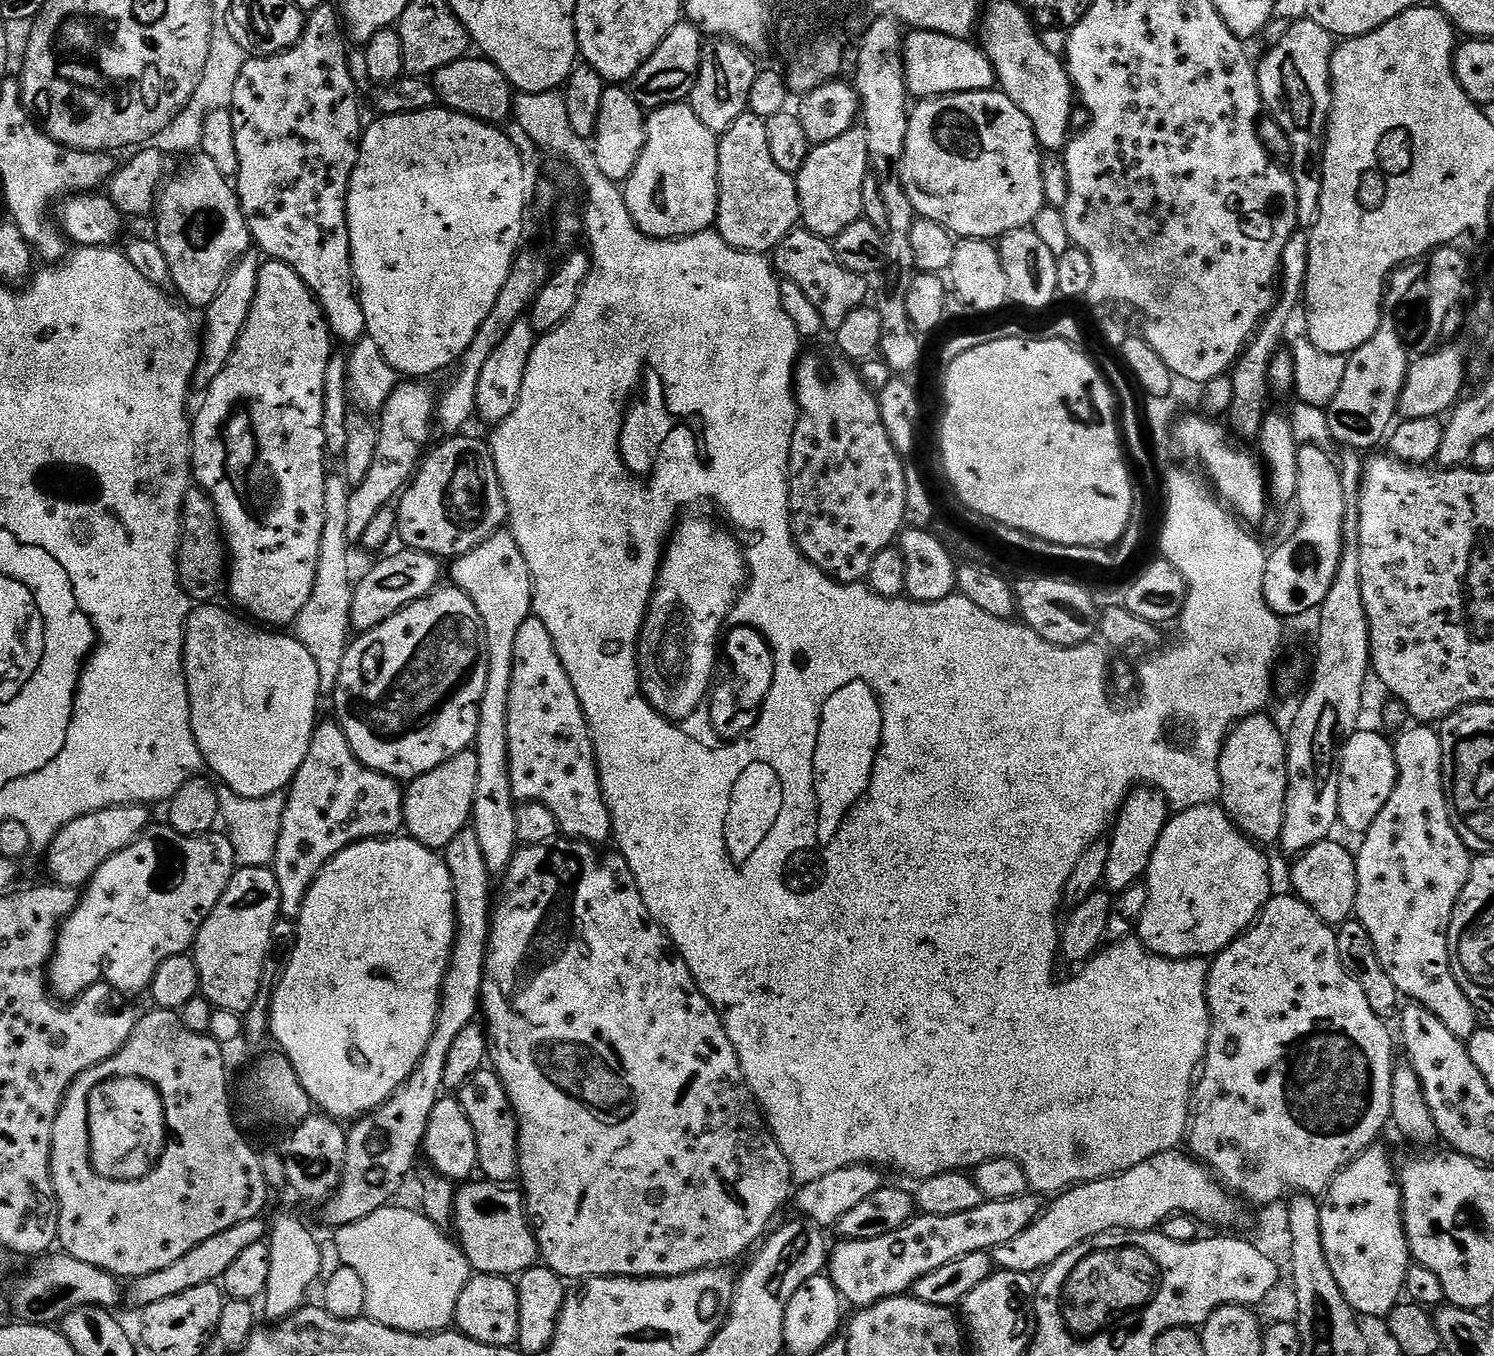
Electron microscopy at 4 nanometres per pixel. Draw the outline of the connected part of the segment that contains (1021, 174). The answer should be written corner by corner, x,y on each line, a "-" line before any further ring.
999,90
990,92
955,92
949,96
938,96
935,98
924,98
919,101
920,104
911,109
908,118
908,129
906,130
906,150
902,158
900,167
900,183
904,186
904,193
910,198
914,206
917,217
925,220
933,220
942,225
945,230
951,232
957,238
966,240
990,240
1008,235
1009,232
1016,232
1019,228
1028,228
1035,225
1036,215
1046,207
1044,202
1044,186
1042,178
1044,177
1044,161
1042,159
1042,149
1040,143
1036,140
1034,126
1022,110
1007,94

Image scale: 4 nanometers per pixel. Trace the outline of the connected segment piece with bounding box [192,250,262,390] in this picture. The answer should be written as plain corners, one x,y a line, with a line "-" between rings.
249,250
232,267
222,290
218,290
218,298
214,298
214,302
210,302
210,306
203,313
204,340
202,336
198,344
196,372
192,375
192,383
197,389
200,387
200,390
207,390
214,382
214,378
218,378
218,374
222,374
222,370
230,362
236,344
240,341
242,330
250,318
254,294
258,290
258,274
261,263
261,257
255,251

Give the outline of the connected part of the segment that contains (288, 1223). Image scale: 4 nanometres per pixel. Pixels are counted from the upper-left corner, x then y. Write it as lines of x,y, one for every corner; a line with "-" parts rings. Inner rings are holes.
278,1214
268,1224
267,1246
270,1250
270,1276
262,1297
265,1314
272,1322
279,1322
303,1307
308,1288
318,1280
321,1270
319,1239
305,1224
290,1214

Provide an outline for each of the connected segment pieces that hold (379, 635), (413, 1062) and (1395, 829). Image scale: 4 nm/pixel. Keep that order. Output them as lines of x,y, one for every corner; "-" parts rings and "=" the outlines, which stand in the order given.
447,587
408,604
369,632
359,633
347,645
336,691
330,697
331,703
336,703
334,719
346,734
352,753
366,767
400,782
411,782
458,753
469,751
478,734
478,710
488,669
484,627
465,592
=
385,838
382,840
363,840
357,844
351,844
346,850
342,850
332,861
330,861
320,873
316,875
315,882
310,886
310,890
304,899
304,905
300,911
299,918
294,922
296,928
296,941
292,944
292,953
288,956
288,965
284,968
284,973
280,976
280,981
276,984
276,989
270,992
270,1011
268,1013
268,1022
270,1025
270,1036
276,1039
275,1047
290,1060
297,1072
298,1080
302,1084
302,1089
306,1090
306,1094
312,1100
313,1105
323,1115
332,1117
333,1120
341,1122
352,1122
362,1116
367,1116
377,1108
379,1104
385,1102
396,1093
410,1078
410,1074
418,1066
418,1062
422,1058
422,1054
426,1050
426,1042
430,1042
430,1034
436,1025
436,1015
438,1014
438,1006
440,1005
440,987
444,981
444,975
448,969
448,959
452,956
452,947
454,946
454,938
456,937
456,911
454,910
454,886
450,882
450,870
444,864
444,857
439,851
427,848
411,838
=
1432,726
1410,727
1405,727
1399,733
1401,736
1394,740
1398,766
1394,794
1390,794
1390,802
1382,806
1382,814
1374,818
1374,826
1363,833
1361,840
1364,841
1360,844
1360,852
1358,848
1355,853
1358,898
1354,916
1362,926
1366,926
1366,930
1370,930
1370,938
1374,938
1374,950
1378,950
1378,959
1382,961
1386,974
1390,974
1401,997
1420,1004
1430,1010
1430,1014
1438,1014
1443,1024
1459,1040
1466,1042
1477,1030
1478,1013
1452,973
1448,953
1448,927
1458,898
1468,881
1473,857
1452,825
1440,732
1432,729
1435,728

